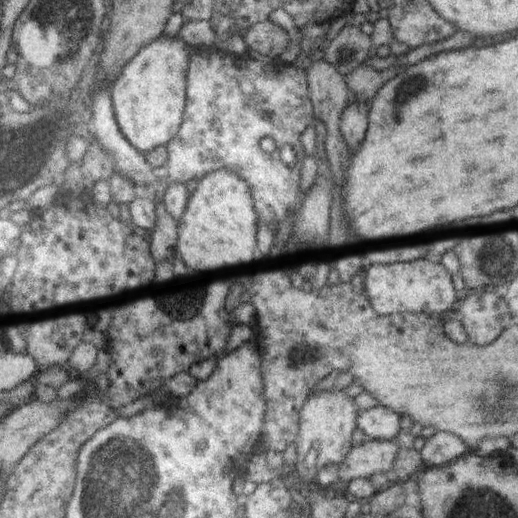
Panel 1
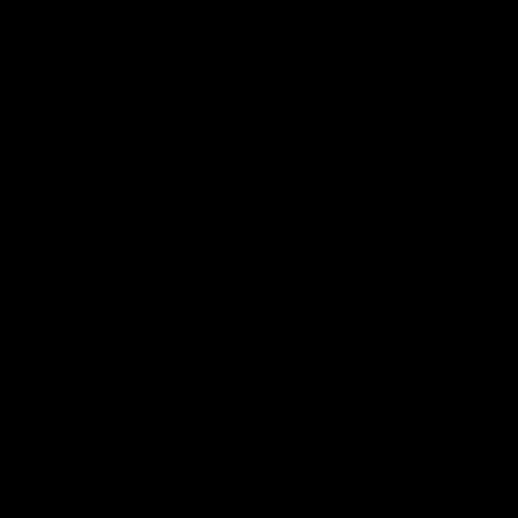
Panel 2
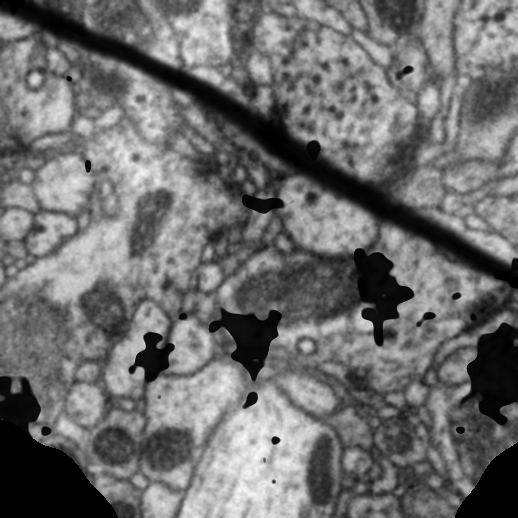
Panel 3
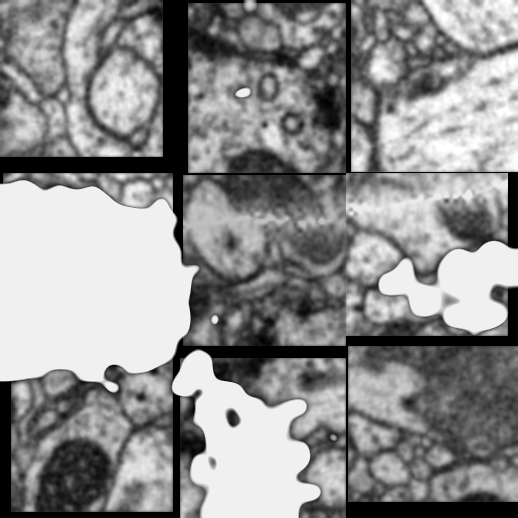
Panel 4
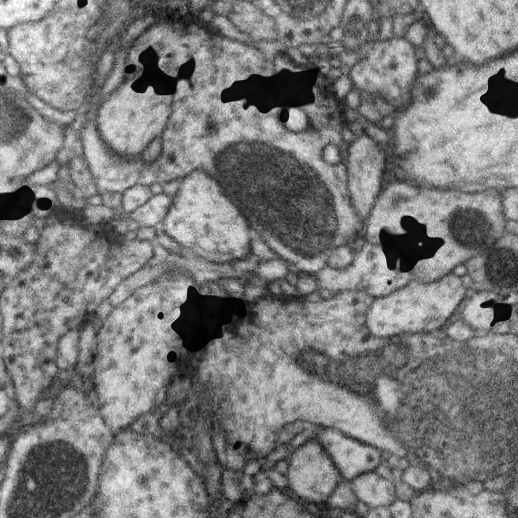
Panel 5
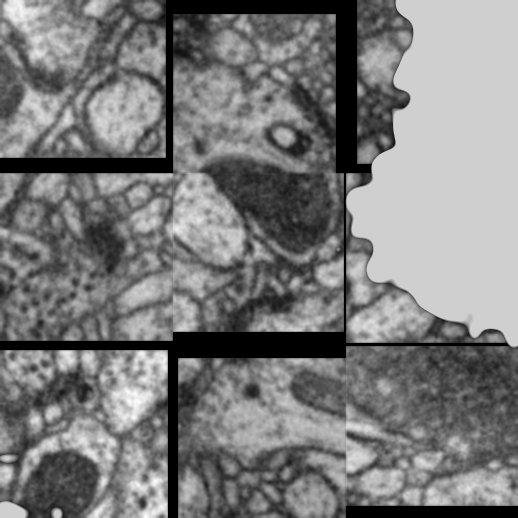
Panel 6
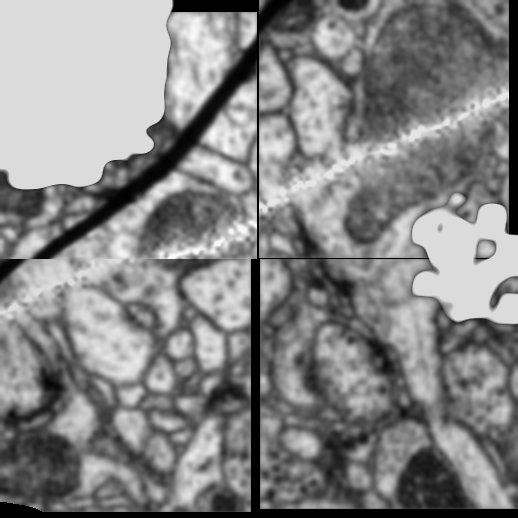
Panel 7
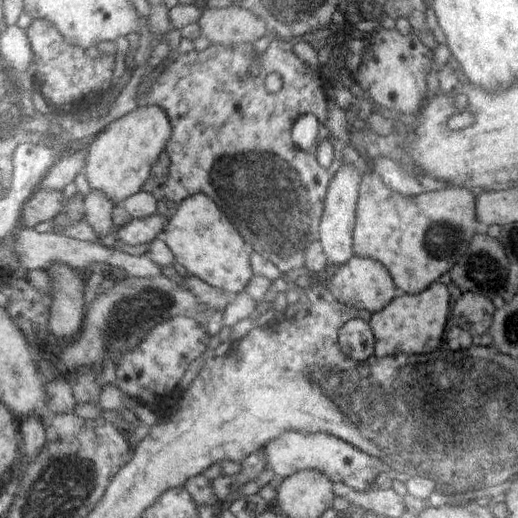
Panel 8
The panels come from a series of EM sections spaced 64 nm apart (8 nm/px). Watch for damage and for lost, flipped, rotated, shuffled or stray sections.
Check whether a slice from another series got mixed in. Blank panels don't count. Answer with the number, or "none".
none

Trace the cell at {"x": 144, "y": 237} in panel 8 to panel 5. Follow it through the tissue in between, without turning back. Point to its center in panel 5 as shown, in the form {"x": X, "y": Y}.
{"x": 150, "y": 215}

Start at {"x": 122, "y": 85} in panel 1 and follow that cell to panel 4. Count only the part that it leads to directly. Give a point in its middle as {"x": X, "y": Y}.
{"x": 123, "y": 97}

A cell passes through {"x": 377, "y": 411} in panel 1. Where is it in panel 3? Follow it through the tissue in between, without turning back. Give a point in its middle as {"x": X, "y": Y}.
{"x": 50, "y": 230}

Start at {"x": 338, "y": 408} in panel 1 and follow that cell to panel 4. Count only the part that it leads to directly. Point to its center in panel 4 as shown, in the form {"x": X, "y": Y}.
{"x": 332, "y": 479}

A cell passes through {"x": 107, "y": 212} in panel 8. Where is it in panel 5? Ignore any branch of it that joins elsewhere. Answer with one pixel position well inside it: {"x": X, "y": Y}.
{"x": 225, "y": 122}

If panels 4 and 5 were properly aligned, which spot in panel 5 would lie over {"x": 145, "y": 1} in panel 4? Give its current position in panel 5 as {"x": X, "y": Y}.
{"x": 165, "y": 5}

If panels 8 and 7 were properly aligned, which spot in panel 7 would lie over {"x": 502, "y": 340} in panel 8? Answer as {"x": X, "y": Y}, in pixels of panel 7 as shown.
{"x": 363, "y": 17}

